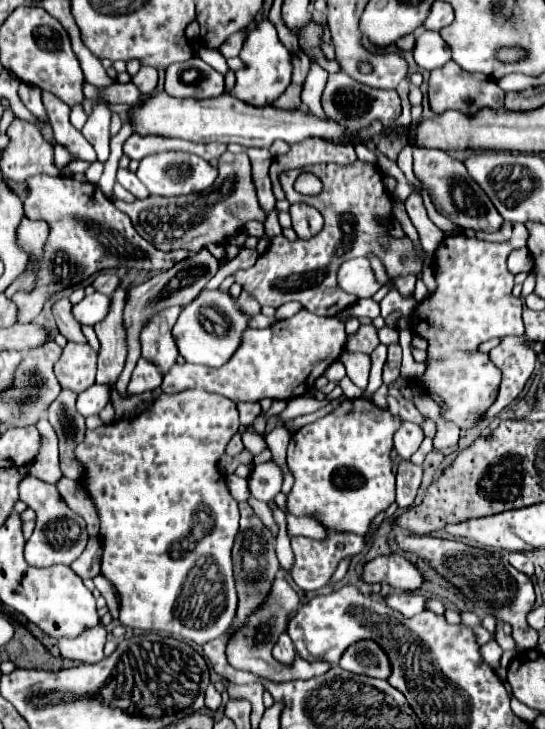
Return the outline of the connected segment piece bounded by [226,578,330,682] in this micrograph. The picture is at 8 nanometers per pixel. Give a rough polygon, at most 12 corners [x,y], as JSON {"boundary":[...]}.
{"boundary":[[274,578],[266,600],[226,638],[238,670],[272,682],[314,678],[330,668],[286,668],[272,646],[300,598]]}

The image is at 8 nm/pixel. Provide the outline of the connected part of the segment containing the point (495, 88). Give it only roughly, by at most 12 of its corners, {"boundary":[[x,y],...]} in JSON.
{"boundary":[[450,60],[432,70],[436,114],[504,108],[504,90]]}

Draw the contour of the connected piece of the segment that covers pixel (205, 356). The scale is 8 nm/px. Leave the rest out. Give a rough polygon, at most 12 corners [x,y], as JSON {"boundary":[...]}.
{"boundary":[[204,290],[172,332],[186,362],[218,368],[248,318]]}

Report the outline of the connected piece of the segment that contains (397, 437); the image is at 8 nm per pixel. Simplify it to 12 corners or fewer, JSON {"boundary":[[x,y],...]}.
{"boundary":[[402,420],[394,448],[408,460],[424,440],[422,428]]}

